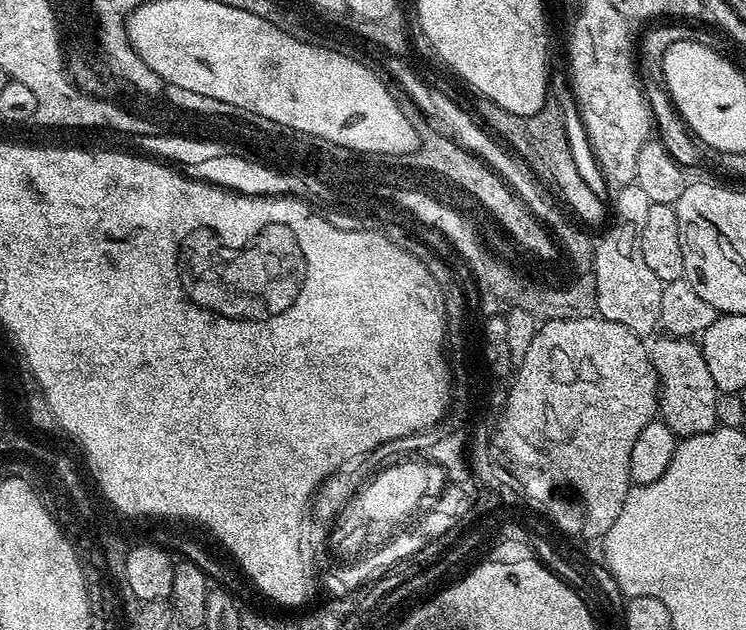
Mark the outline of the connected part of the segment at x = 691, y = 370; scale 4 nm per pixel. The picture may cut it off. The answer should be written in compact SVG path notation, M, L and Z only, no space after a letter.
M665 335L650 348L652 369L660 378L660 398L658 412L664 424L678 438L706 434L717 427L716 398L718 389L714 386L714 378L710 378L710 370L706 367L703 347L695 339L682 336Z

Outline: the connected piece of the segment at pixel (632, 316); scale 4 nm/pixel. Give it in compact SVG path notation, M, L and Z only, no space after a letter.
M597 247L591 271L594 273L594 304L603 315L626 326L641 338L648 338L652 331L657 331L660 322L658 306L662 302L664 285L651 272L650 266L646 266L638 250L632 252L629 260L624 256L615 260L608 256L606 249Z

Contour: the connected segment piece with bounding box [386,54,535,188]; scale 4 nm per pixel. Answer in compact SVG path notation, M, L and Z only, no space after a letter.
M398 54L389 55L386 62L386 68L391 76L400 84L399 89L407 93L408 97L418 106L419 110L429 121L436 122L439 117L443 122L450 126L450 129L459 142L459 145L471 155L479 156L479 158L487 164L493 171L499 173L510 188L515 184L524 186L533 186L535 181L516 164L515 160L508 156L500 147L496 146L494 139L478 122L477 124L468 116L467 112L462 110L456 103L452 102L447 93L437 88L437 85L428 86L417 74L412 70L411 66Z

